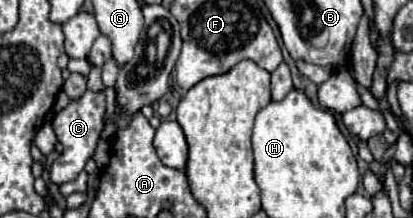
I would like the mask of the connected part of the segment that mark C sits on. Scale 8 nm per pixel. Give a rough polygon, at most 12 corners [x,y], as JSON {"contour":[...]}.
{"contour":[[104,93],[70,101],[52,127],[64,151],[50,181],[74,181],[104,129]]}

